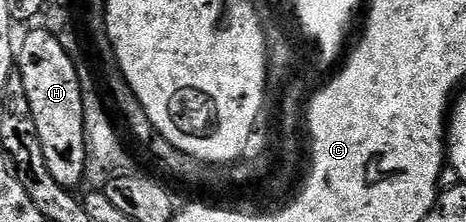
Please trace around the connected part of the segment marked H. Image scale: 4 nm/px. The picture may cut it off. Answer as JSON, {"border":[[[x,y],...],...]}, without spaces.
{"border":[[[37,27],[37,29],[34,29],[31,31],[30,34],[27,35],[26,38],[21,38],[20,44],[17,46],[16,49],[16,69],[17,72],[22,74],[22,78],[24,79],[24,91],[28,91],[28,104],[32,107],[32,119],[36,123],[36,132],[40,134],[40,148],[44,150],[44,159],[48,162],[48,171],[52,171],[52,176],[56,178],[56,183],[60,183],[64,188],[69,189],[71,191],[77,190],[77,185],[80,186],[85,182],[86,180],[86,140],[84,139],[84,103],[82,102],[82,88],[80,87],[80,79],[76,75],[76,67],[72,63],[72,59],[68,55],[68,51],[64,51],[64,47],[60,43],[60,39],[58,38],[57,32],[50,32],[49,29],[45,29],[43,27]]]}

